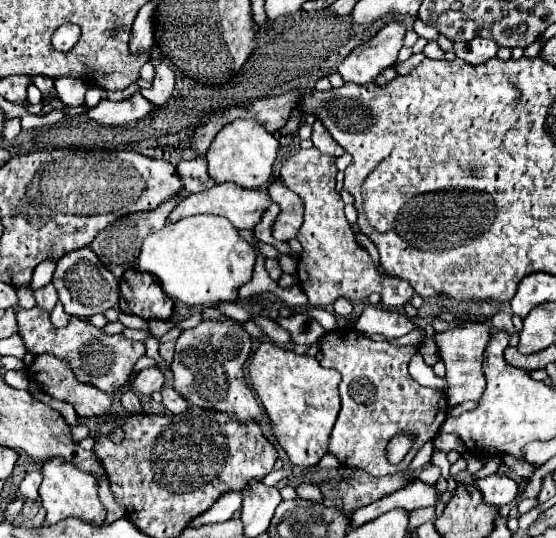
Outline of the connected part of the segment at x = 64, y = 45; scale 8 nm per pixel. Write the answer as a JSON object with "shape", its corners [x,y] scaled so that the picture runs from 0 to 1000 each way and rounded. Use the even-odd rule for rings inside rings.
{"shape":[[[113,45],[95,63],[92,78],[103,95],[126,95],[146,67],[146,54],[137,45]]]}

